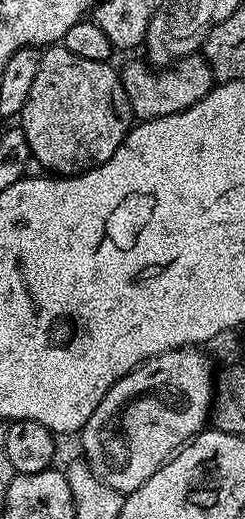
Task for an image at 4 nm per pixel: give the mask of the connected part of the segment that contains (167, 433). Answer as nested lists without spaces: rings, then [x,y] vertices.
[[[183,348],[181,350],[164,350],[162,353],[149,358],[146,362],[142,362],[134,370],[129,370],[115,386],[112,386],[105,396],[100,400],[100,404],[96,408],[96,412],[92,412],[92,416],[88,416],[88,420],[84,424],[84,428],[80,431],[80,439],[82,438],[82,450],[84,461],[90,467],[91,472],[97,476],[104,484],[108,484],[108,488],[118,491],[119,494],[125,496],[132,493],[136,488],[140,488],[140,484],[144,484],[144,480],[148,480],[148,476],[152,476],[161,468],[169,458],[173,458],[191,438],[197,434],[201,434],[207,425],[210,416],[210,407],[214,400],[214,391],[216,389],[216,370],[210,367],[208,359],[202,355],[203,351],[198,348]]]

